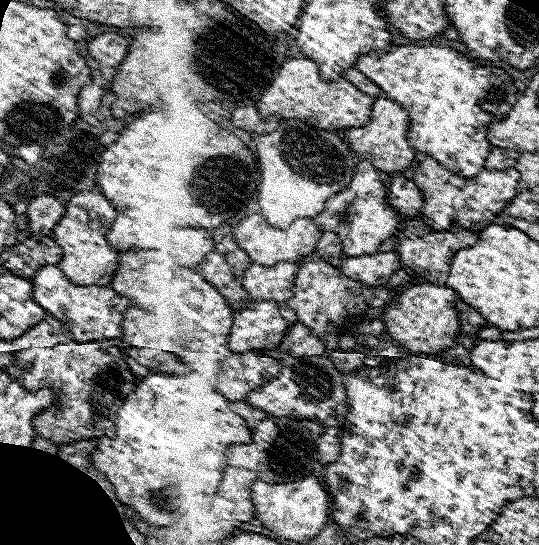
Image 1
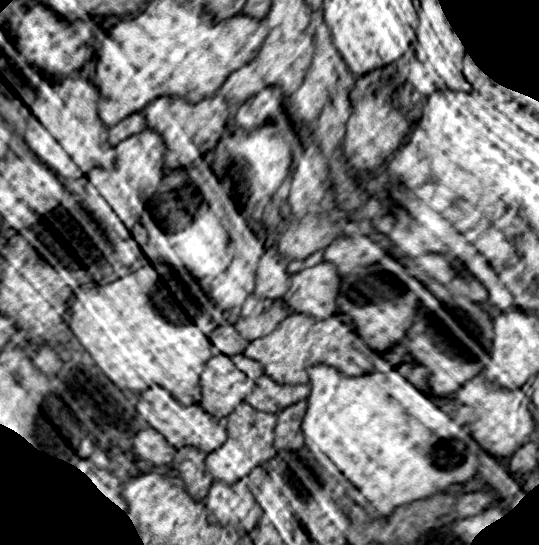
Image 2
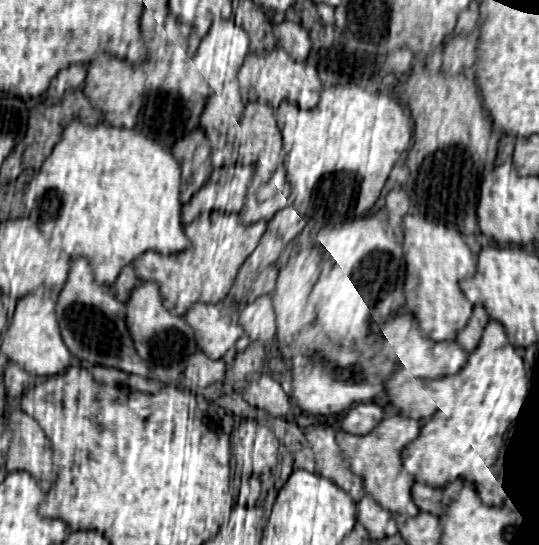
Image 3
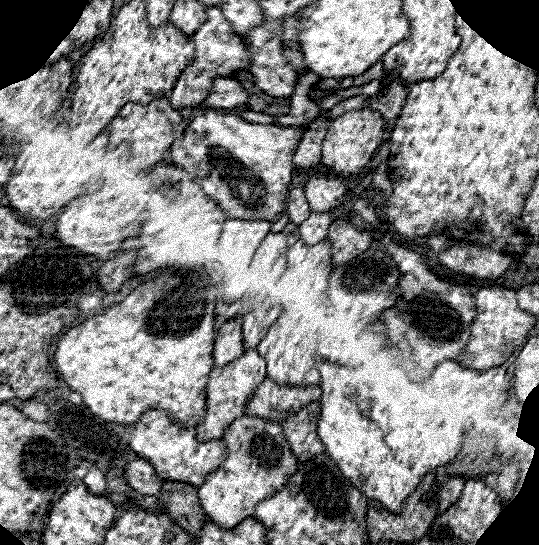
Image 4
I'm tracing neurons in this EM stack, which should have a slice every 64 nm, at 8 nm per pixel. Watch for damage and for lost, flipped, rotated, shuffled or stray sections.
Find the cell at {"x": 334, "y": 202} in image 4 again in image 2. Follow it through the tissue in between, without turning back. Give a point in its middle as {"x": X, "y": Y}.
{"x": 310, "y": 190}

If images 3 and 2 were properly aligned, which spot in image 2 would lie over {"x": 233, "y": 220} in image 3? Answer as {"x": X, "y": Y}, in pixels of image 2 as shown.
{"x": 266, "y": 371}

